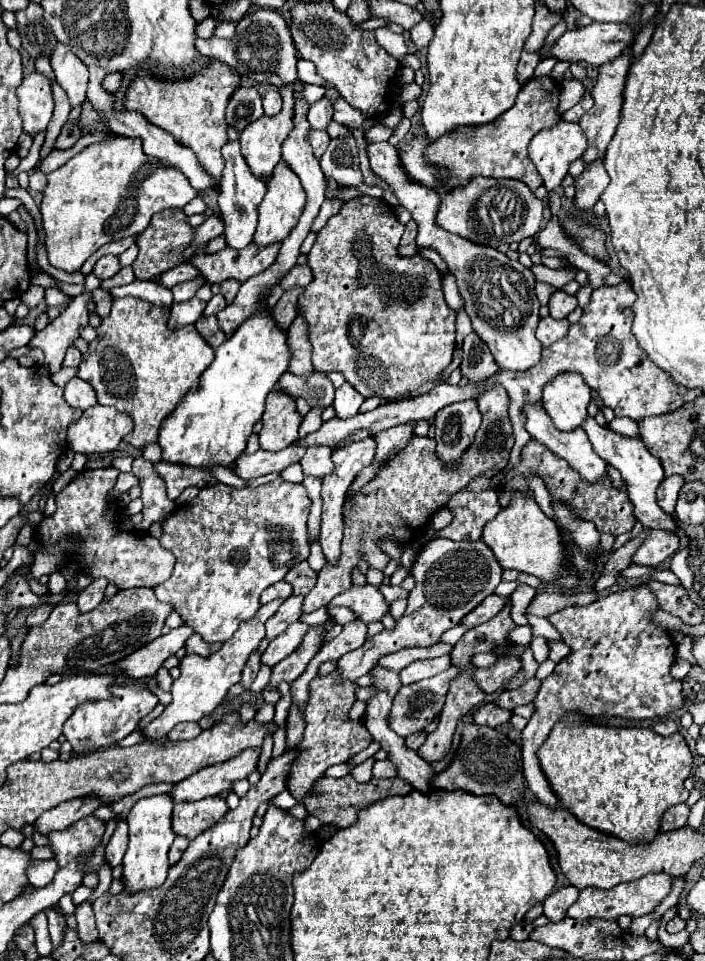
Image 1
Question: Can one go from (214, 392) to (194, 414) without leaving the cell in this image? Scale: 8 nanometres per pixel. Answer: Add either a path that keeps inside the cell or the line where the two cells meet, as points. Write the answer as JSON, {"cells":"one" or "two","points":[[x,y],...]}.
{"cells":"one","points":[[203,404]]}

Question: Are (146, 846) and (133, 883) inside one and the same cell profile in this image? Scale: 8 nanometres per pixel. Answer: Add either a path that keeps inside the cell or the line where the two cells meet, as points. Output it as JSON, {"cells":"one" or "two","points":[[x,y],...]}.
{"cells":"one","points":[[138,865]]}

